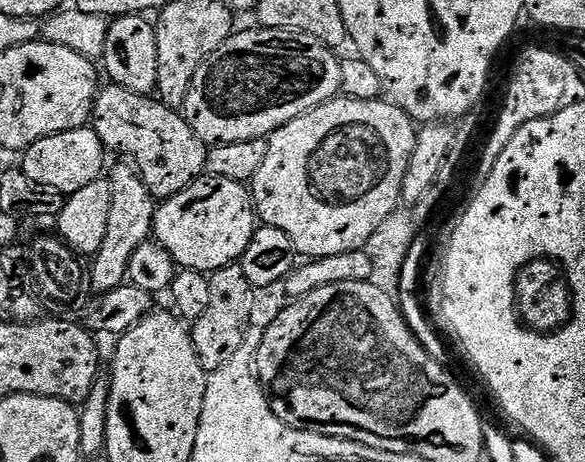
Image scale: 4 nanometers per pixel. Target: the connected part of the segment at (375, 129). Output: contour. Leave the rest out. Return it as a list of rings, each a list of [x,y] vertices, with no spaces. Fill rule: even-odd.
[[[387,99],[327,100],[267,137],[266,162],[250,182],[257,217],[267,227],[282,230],[304,258],[363,249],[378,226],[401,207],[403,178],[414,154],[417,133],[417,125],[410,117]]]

